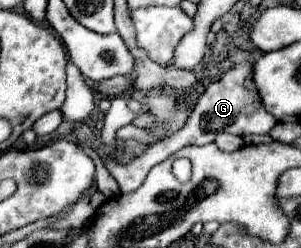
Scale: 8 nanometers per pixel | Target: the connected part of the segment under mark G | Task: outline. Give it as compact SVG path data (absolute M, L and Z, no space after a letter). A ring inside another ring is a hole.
M239 63L233 69L229 69L227 73L223 73L223 77L219 81L211 83L205 89L205 93L199 97L199 101L193 107L191 117L189 117L189 121L185 123L183 129L179 129L175 135L171 135L171 137L151 145L141 157L133 159L127 165L119 165L113 159L107 159L105 167L115 177L121 193L131 193L131 191L135 191L145 181L145 177L147 177L147 173L149 173L149 169L153 165L157 165L159 161L167 159L169 155L177 153L179 149L183 149L187 145L205 145L205 143L211 143L223 131L231 133L231 135L239 135L239 137L243 137L243 135L267 135L273 129L275 123L277 123L275 117L269 115L265 111L265 107L261 105L261 101L259 101L255 83L251 79L251 65L249 63Z

